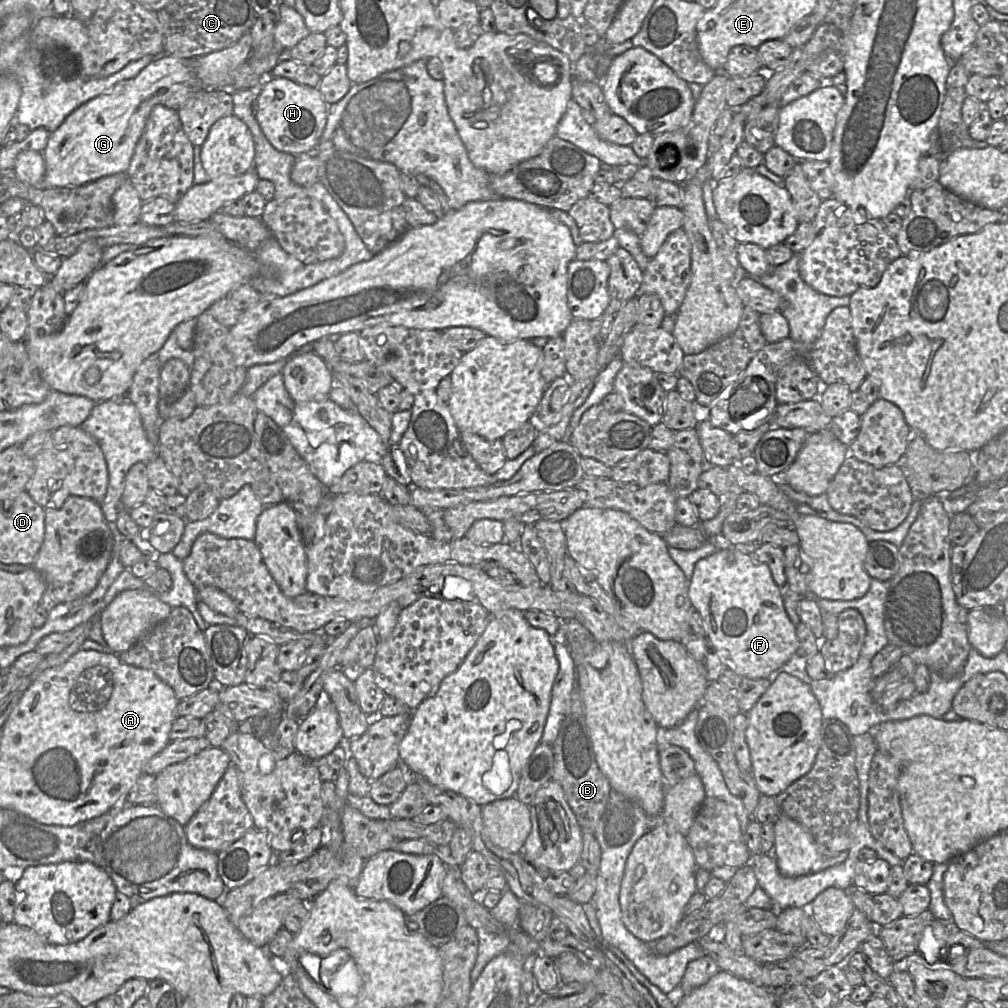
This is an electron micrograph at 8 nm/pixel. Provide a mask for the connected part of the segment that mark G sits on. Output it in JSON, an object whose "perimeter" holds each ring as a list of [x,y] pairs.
{"perimeter":[[[166,54],[155,57],[136,77],[118,82],[111,90],[73,111],[56,131],[50,133],[47,146],[42,152],[46,163],[45,176],[42,186],[36,188],[78,187],[103,177],[126,173],[153,107],[163,105],[178,110],[191,94],[204,89],[188,60]]]}

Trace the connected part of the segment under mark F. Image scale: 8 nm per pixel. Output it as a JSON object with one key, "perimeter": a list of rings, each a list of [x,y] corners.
{"perimeter":[[[728,547],[696,562],[688,583],[688,597],[704,622],[706,638],[718,657],[727,668],[739,675],[750,679],[769,678],[773,673],[779,673],[777,670],[782,668],[799,648],[796,626],[785,611],[782,587],[774,581],[769,566],[757,562],[751,554]]]}

